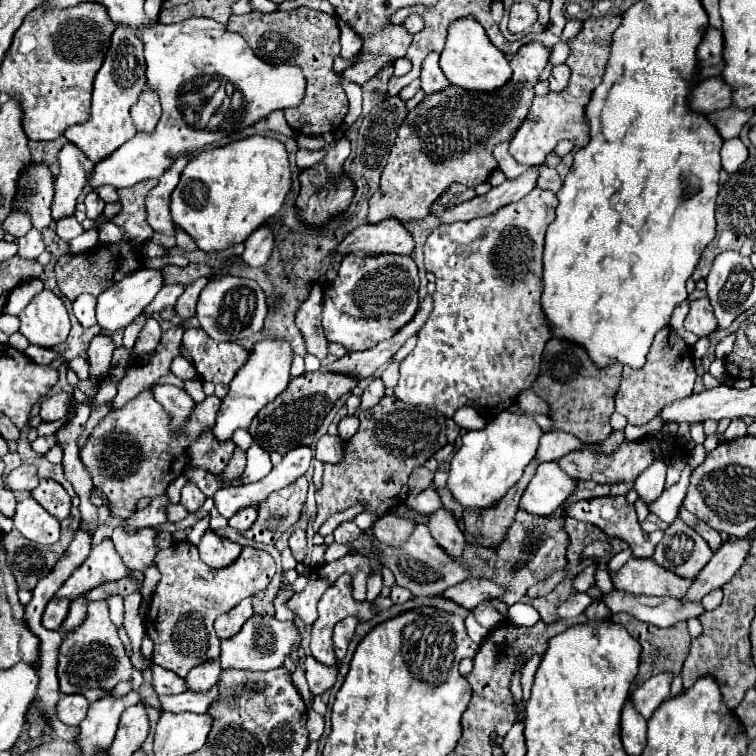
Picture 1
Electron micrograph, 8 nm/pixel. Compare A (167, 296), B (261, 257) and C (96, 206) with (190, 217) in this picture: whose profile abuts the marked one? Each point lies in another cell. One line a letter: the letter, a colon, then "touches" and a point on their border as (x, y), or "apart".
A: apart
B: touches (254, 231)
C: apart

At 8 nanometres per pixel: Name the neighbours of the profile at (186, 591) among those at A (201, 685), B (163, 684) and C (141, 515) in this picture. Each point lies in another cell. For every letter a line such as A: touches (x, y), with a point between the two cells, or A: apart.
A: touches (200, 664)
B: touches (168, 670)
C: apart

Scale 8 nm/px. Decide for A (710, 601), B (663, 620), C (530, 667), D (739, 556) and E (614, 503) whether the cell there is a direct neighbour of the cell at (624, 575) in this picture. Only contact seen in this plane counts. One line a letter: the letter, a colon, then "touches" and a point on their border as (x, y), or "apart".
A: apart
B: touches (646, 595)
C: apart
D: touches (689, 588)
E: touches (641, 557)

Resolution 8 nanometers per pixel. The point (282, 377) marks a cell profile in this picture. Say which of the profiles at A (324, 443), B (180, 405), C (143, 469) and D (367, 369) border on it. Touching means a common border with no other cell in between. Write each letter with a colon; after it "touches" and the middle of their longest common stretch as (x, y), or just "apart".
A: apart
B: apart
C: touches (216, 414)
D: apart

